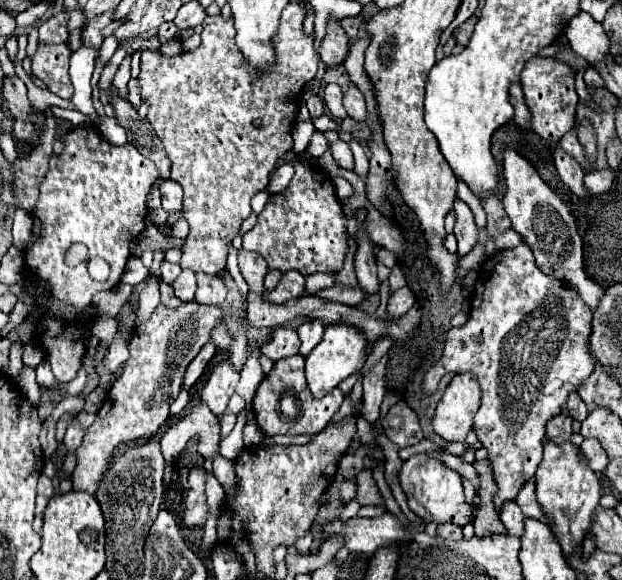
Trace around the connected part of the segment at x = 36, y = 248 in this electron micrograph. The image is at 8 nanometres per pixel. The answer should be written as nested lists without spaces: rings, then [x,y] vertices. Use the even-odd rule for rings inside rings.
[[[76,126],[64,134],[64,150],[52,154],[48,166],[48,174],[40,182],[36,206],[30,210],[32,240],[22,252],[26,278],[32,276],[46,282],[50,296],[72,304],[78,312],[76,322],[86,322],[80,314],[92,306],[92,296],[96,292],[112,290],[120,282],[130,256],[130,242],[146,228],[146,196],[158,180],[158,170],[156,164],[142,156],[130,142],[114,146],[96,132],[94,126]],[[76,242],[88,248],[88,256],[100,256],[110,264],[106,282],[94,282],[86,270],[86,262],[74,268],[64,264],[64,252]]]

